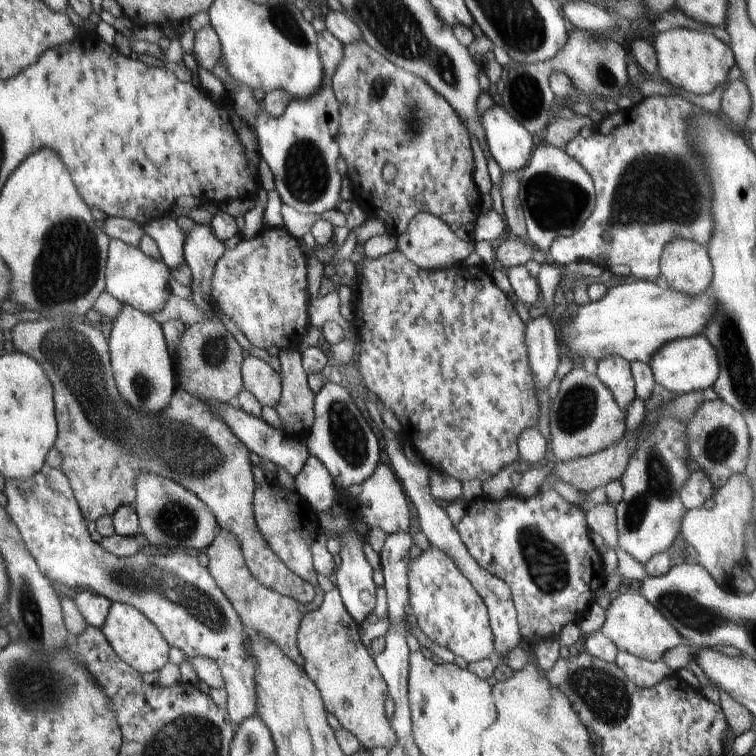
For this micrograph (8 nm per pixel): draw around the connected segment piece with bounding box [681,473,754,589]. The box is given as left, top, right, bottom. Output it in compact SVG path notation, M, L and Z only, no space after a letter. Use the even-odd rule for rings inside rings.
M734 473L713 499L715 506L712 509L701 507L685 513L681 521L681 534L696 549L693 562L701 565L716 584L728 589L733 587L734 566L743 567L746 563L745 531L754 519L754 494L750 480L745 474Z

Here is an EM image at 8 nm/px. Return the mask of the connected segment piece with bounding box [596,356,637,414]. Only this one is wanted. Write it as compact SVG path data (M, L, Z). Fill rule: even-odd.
M618 356L604 357L603 360L598 361L596 376L626 414L628 407L637 397L629 362Z

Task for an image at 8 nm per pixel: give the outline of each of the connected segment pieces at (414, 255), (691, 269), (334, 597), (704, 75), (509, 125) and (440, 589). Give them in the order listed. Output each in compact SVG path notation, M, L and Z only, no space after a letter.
M419 213L414 216L407 232L397 237L397 250L411 264L414 264L414 267L425 272L443 270L462 264L475 249L475 240L469 243L459 240L442 220L429 213Z
M683 239L671 241L664 248L660 267L670 289L692 297L703 294L713 278L707 251Z
M337 588L326 592L323 604L302 618L297 633L297 646L304 658L302 668L309 680L318 688L327 713L331 713L347 732L354 734L364 749L371 752L374 748L386 748L390 751L397 744L397 739L391 728L391 720L386 714L385 703L389 689L375 661L362 643L359 627L360 624L346 611Z
M686 28L656 34L653 48L657 55L659 79L695 95L711 94L719 84L724 84L731 68L736 65L728 44L708 33Z
M498 99L492 108L482 114L481 124L486 134L489 154L504 173L513 174L528 165L534 148L533 135L503 110Z
M430 546L408 564L409 607L422 633L467 663L493 658L495 637L489 613L478 592L445 551Z

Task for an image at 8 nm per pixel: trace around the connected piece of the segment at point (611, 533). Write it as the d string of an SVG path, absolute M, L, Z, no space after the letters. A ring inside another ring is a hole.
M605 503L586 511L585 522L587 528L592 533L598 534L610 549L616 550L618 548L615 508L610 503Z

